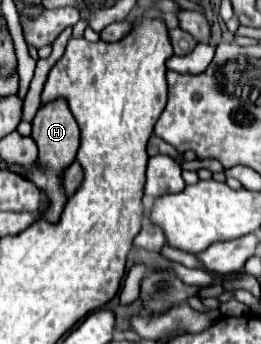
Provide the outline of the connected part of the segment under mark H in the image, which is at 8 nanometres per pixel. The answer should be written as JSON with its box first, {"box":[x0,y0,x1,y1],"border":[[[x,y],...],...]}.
{"box":[29,99,79,221],"border":[[[53,99],[45,105],[39,107],[35,119],[31,121],[33,125],[33,133],[31,137],[35,139],[35,143],[39,145],[39,163],[41,163],[41,169],[33,169],[31,167],[31,175],[29,179],[41,189],[47,193],[47,197],[51,199],[49,201],[49,209],[45,211],[45,217],[49,221],[57,221],[59,219],[59,213],[65,205],[65,193],[61,191],[61,171],[71,165],[75,161],[75,155],[77,155],[77,149],[79,149],[79,125],[73,117],[73,113],[69,111],[69,105],[65,99]]]}

